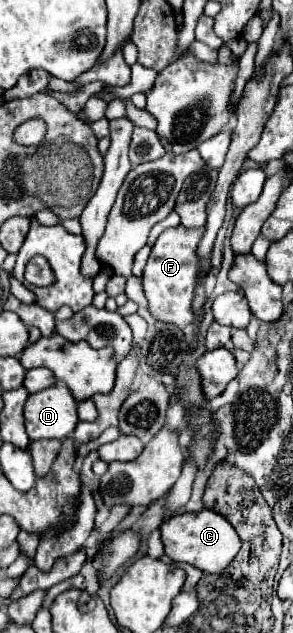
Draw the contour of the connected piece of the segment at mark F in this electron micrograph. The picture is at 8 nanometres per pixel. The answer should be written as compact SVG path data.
M184 226L164 230L154 248L152 254L146 262L144 274L142 274L142 284L144 284L144 294L148 298L148 310L152 312L154 318L162 322L176 324L178 328L188 326L194 320L192 312L192 298L194 298L194 282L198 274L198 256L196 256L196 246L204 234L204 228L188 230Z

